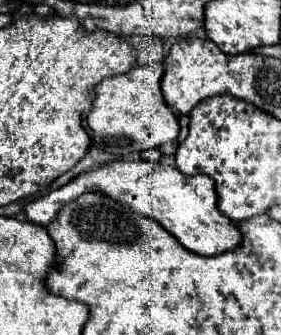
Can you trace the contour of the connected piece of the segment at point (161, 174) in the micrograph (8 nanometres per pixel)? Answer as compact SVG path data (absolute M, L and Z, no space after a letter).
M119 160L119 162L111 162L107 166L101 166L95 172L81 174L79 178L71 180L69 184L65 184L57 190L51 190L49 194L25 204L23 214L33 224L47 226L67 202L71 202L75 196L79 196L87 190L99 190L99 192L111 196L113 200L127 204L135 212L157 220L187 250L201 254L201 256L213 256L219 252L235 250L243 240L243 232L239 230L239 226L235 222L231 222L227 216L223 216L217 208L217 192L215 192L213 178L185 176L175 166L149 164L147 160L139 160L139 162Z

